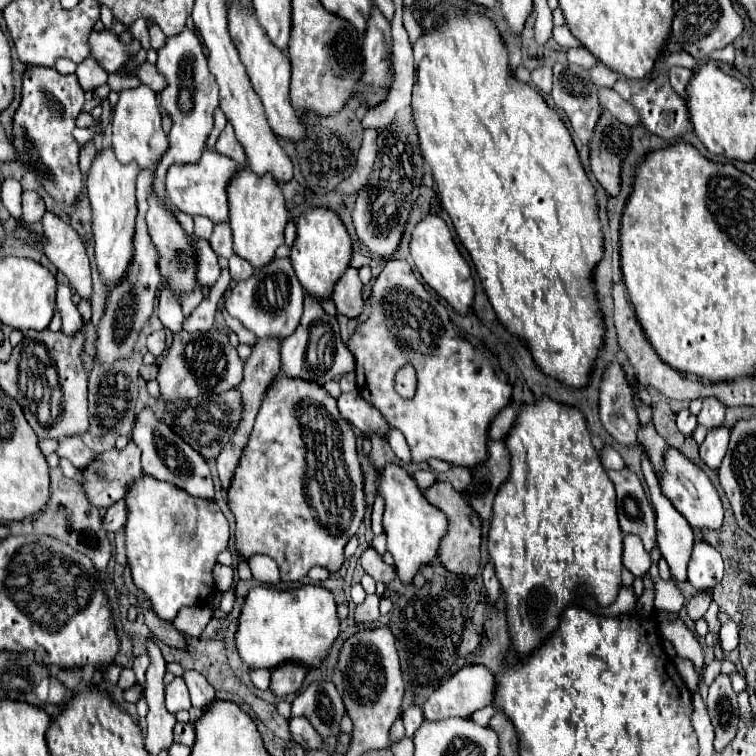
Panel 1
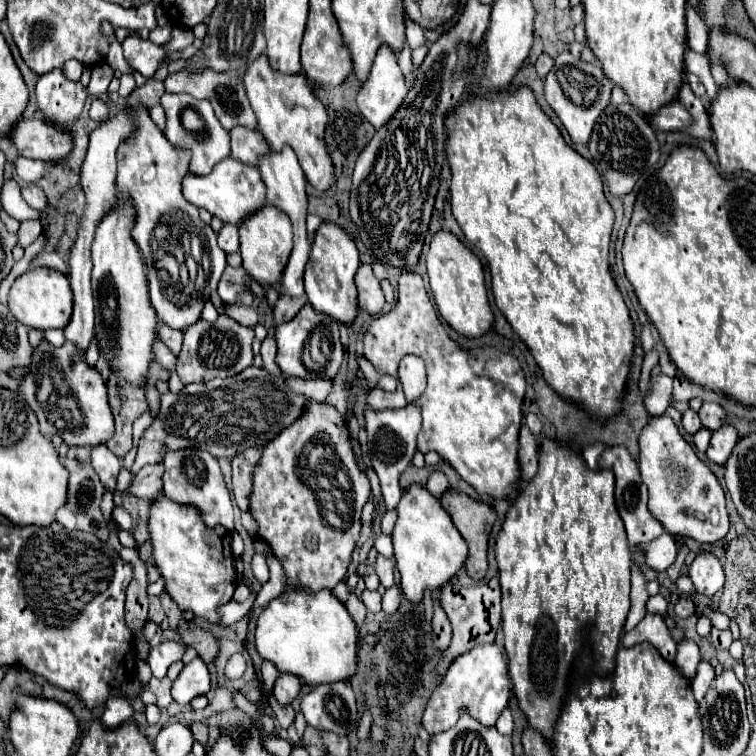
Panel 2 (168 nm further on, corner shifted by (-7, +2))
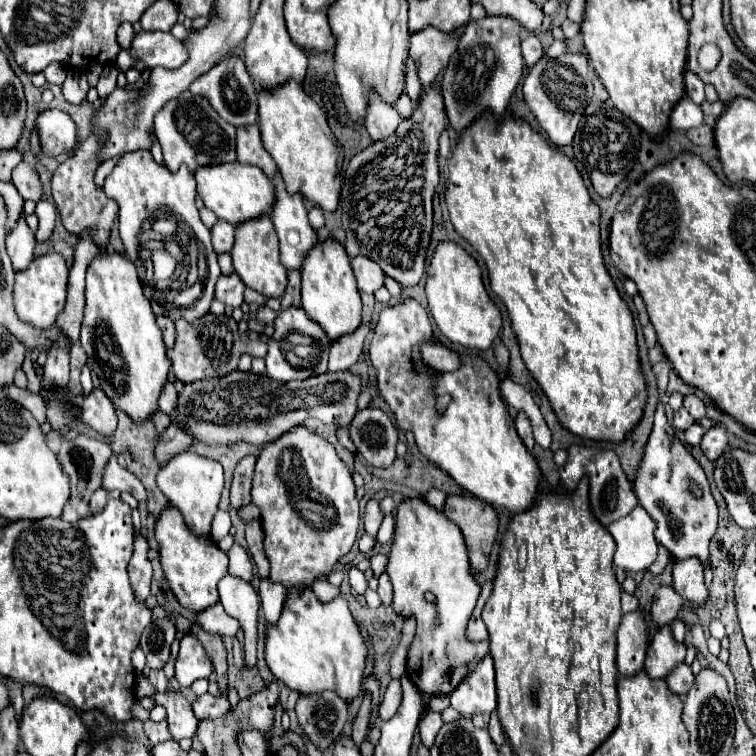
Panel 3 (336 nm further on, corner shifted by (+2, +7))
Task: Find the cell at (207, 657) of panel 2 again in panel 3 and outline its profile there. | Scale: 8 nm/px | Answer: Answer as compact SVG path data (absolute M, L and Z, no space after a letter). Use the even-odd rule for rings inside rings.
M191 626L189 634L193 634L197 640L201 640L201 646L205 648L209 660L213 662L219 690L225 692L225 688L227 688L227 652L225 652L225 646L221 642L221 636L209 634L201 626Z

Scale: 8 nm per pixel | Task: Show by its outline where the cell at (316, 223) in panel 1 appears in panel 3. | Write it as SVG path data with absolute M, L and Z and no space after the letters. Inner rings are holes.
M335 238L317 242L315 248L307 252L301 266L301 294L301 308L309 314L311 320L321 324L329 340L337 340L343 334L355 332L361 324L361 298L355 286L351 258Z

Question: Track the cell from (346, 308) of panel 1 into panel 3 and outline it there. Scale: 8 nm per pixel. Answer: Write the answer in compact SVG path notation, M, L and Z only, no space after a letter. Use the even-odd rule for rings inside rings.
M357 256L357 258L351 260L351 266L353 266L353 272L355 272L359 292L375 294L383 286L385 274L373 260L369 260L365 256Z

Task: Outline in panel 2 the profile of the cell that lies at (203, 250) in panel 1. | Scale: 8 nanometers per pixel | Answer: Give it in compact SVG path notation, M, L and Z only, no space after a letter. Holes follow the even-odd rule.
M226 267L224 275L222 275L222 279L220 279L220 285L218 285L218 295L220 295L222 301L228 303L228 305L234 305L234 303L252 305L254 297L252 297L252 291L250 291L246 273L244 273L242 267L240 267L240 269Z

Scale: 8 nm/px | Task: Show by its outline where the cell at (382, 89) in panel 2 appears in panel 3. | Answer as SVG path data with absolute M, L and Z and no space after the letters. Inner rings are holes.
M371 90L367 100L367 114L365 114L365 126L371 138L381 140L391 136L397 124L399 124L399 114L395 104L385 102L377 90Z

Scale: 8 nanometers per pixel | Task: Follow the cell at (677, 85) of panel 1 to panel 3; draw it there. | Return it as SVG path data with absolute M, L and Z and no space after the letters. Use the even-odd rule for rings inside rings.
M689 70L685 72L685 92L687 96L695 102L695 104L701 104L705 100L705 92L703 92L703 82L701 78L697 78L695 74L691 74Z

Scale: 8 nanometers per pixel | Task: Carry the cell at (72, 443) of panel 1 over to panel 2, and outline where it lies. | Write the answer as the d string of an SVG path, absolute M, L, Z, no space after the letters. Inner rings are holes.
M98 445L92 449L92 465L96 469L96 473L100 475L102 485L106 487L108 493L116 493L118 491L118 473L122 469L120 459L106 449L106 445Z

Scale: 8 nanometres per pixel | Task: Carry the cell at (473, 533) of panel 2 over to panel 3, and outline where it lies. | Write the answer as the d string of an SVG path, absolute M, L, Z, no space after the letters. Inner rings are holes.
M447 496L443 514L461 528L473 570L485 570L497 534L495 508L473 496Z

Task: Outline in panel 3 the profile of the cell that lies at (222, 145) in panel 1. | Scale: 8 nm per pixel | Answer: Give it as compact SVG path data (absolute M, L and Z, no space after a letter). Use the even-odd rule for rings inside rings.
M247 124L247 126L237 128L237 162L253 164L253 166L261 168L269 178L277 170L273 158L261 144L257 124Z

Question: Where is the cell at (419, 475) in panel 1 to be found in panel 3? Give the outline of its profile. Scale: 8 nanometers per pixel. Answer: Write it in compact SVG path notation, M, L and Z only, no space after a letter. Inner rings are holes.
M437 488L437 490L429 490L429 492L427 492L423 498L425 498L425 502L427 502L427 504L431 504L433 508L441 510L441 508L443 508L443 504L445 504L447 494L445 494L443 490L439 490L439 488Z

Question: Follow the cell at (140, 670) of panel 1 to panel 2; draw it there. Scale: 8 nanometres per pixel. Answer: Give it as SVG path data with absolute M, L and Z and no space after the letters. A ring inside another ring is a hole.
M162 641L160 645L152 647L150 649L150 655L148 655L148 665L152 669L152 675L162 679L166 677L166 671L168 667L174 663L174 661L180 661L182 655L184 655L184 645L178 643L178 641Z

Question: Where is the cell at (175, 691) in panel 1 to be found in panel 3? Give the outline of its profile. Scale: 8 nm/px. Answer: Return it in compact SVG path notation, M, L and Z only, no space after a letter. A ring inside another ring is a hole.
M185 634L181 640L177 662L175 662L175 678L179 686L189 688L195 680L209 678L211 672L213 672L213 666L203 646L191 634Z

